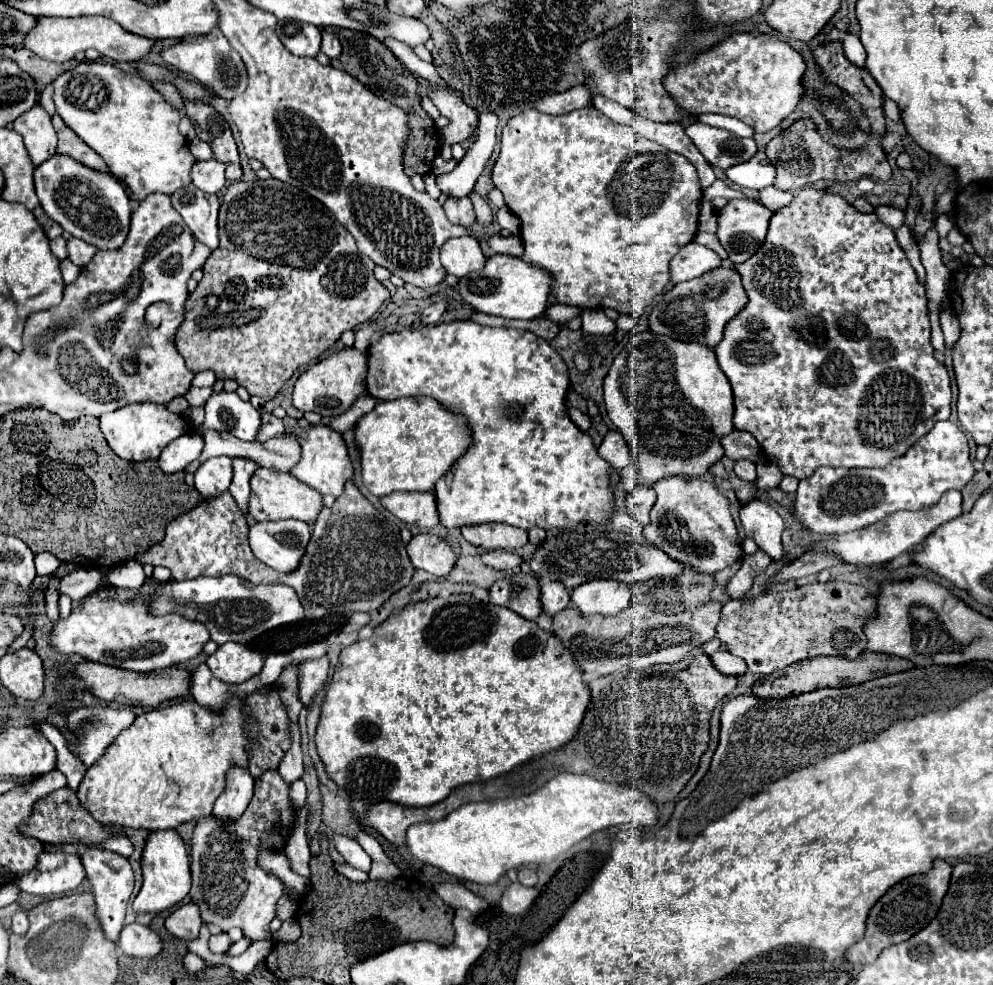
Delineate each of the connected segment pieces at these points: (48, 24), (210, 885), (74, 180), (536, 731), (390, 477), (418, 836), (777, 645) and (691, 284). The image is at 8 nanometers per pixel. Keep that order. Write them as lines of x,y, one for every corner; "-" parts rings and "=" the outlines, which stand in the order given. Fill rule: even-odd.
84,16
84,18
38,18
40,24
26,36
24,46
36,52
40,58
54,60
54,62
66,62
72,60
76,52
84,52
88,48
98,50
100,54
112,58
114,62
136,62
144,58
156,40
136,36
132,32
126,32
118,22
106,16
=
276,770
264,772
254,784
254,796
242,814
242,818
234,822
222,822
212,816
200,820
196,824
194,836
192,836
192,852
190,852
190,872
192,872
192,890
190,898
194,904
198,904
202,920
208,924
220,926
224,932
228,928
240,928
248,940
258,942
258,940
272,940
270,934
270,922
276,916
276,902
282,896
282,880
276,878
274,874
262,870
256,862
258,858
258,846
264,844
268,850
282,850
286,846
288,834
292,832
292,820
294,820
294,808
288,798
288,786
=
52,156
34,168
34,188
44,212
72,236
98,250
118,250
126,242
130,226
130,200
124,188
110,174
92,172
68,156
=
456,594
450,598
434,598
430,602
416,602
400,610
400,614
390,616
380,626
374,628
372,636
360,638
354,644
346,646
340,654
340,662
334,670
332,682
326,688
326,696
322,702
322,714
316,726
316,752
324,762
326,774
338,788
346,788
352,800
360,800
364,804
378,804
384,800
404,804
404,806
432,806
444,800
452,788
468,782
484,782
504,772
510,772
514,766
556,750
572,740
572,734
580,728
580,720
584,716
584,706
588,706
588,686
582,682
582,672
576,668
570,652
560,648
560,642
552,632
544,632
536,626
536,622
516,616
516,612
484,604
470,594
=
428,396
378,402
376,408
356,424
364,486
380,498
392,492
432,490
436,480
444,476
472,444
472,430
468,426
464,416
=
562,772
548,780
542,788
520,798
496,798
482,802
468,802
458,810
450,812
438,822
418,822
406,830
406,848
426,866
434,866
450,876
476,884
496,884
500,876
520,864
550,864
562,852
588,838
592,832
608,826
631,826
633,828
651,827
658,820
658,808
650,802
646,794
634,792
630,788
600,782
586,774
=
830,580
826,584
812,582
798,586
788,592
772,590
758,598
750,600
728,600
722,606
720,622
718,622
718,636
728,646
728,652
746,660
750,672
774,672
784,668
786,664
802,662
814,656
840,656
840,658
858,658
866,648
864,624
876,618
876,598
860,584
850,584
842,580
=
716,268
698,278
678,282
650,312
650,330
676,336
676,340
698,340
714,348
724,334
724,326
748,304
740,274
734,268

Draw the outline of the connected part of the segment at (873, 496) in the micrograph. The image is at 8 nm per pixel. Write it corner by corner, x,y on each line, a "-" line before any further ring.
950,420
936,424
926,436
922,436
904,456
896,458
884,470
872,468
818,468
808,480
798,484
794,494
794,512
806,512
806,524
810,530
818,530
822,534
846,534
852,530
866,528
884,520
888,514
896,510
922,510
936,504
946,490
962,490
968,480
974,476
974,466
970,460
970,448
966,434

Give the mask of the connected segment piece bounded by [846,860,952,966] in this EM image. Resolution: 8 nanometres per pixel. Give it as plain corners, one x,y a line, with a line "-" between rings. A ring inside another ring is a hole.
936,860
928,874
916,874
916,876
906,878
906,880
898,882
896,886
892,886
870,910
866,934
860,942
856,942
848,948
846,958
856,966
870,964
872,960
876,960
876,954
880,954
884,948
888,948
896,942
904,942
910,936
914,936
916,932
920,932
938,914
942,898
950,884
950,874
952,874
952,866
944,860

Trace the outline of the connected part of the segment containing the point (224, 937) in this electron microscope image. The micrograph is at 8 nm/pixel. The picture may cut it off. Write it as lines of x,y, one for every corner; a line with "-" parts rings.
224,932
218,935
211,935
208,946
210,952
214,952
214,954
222,954
222,952
226,952
226,950
230,948
230,938
228,938
228,934

